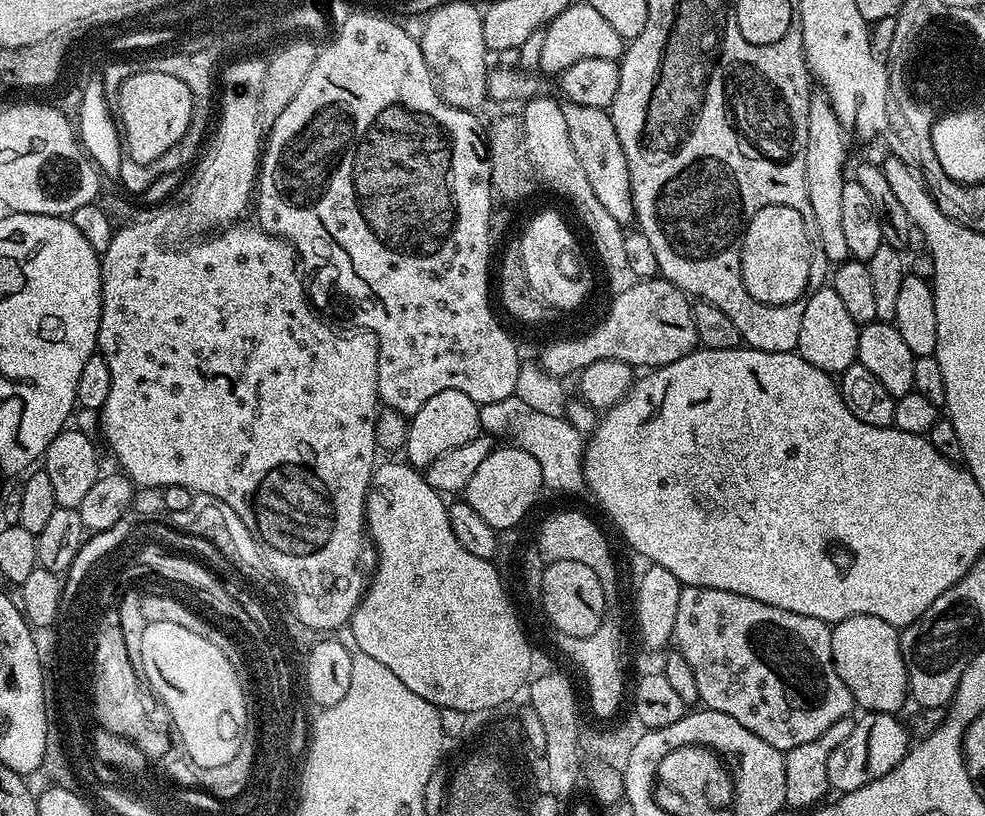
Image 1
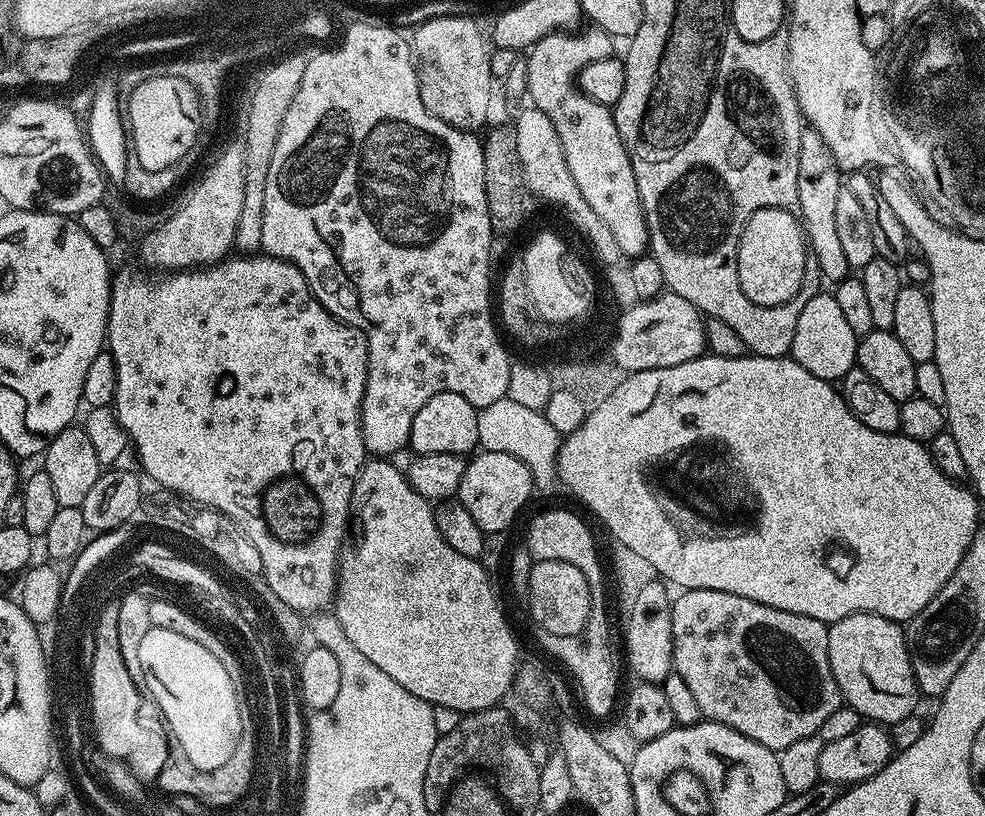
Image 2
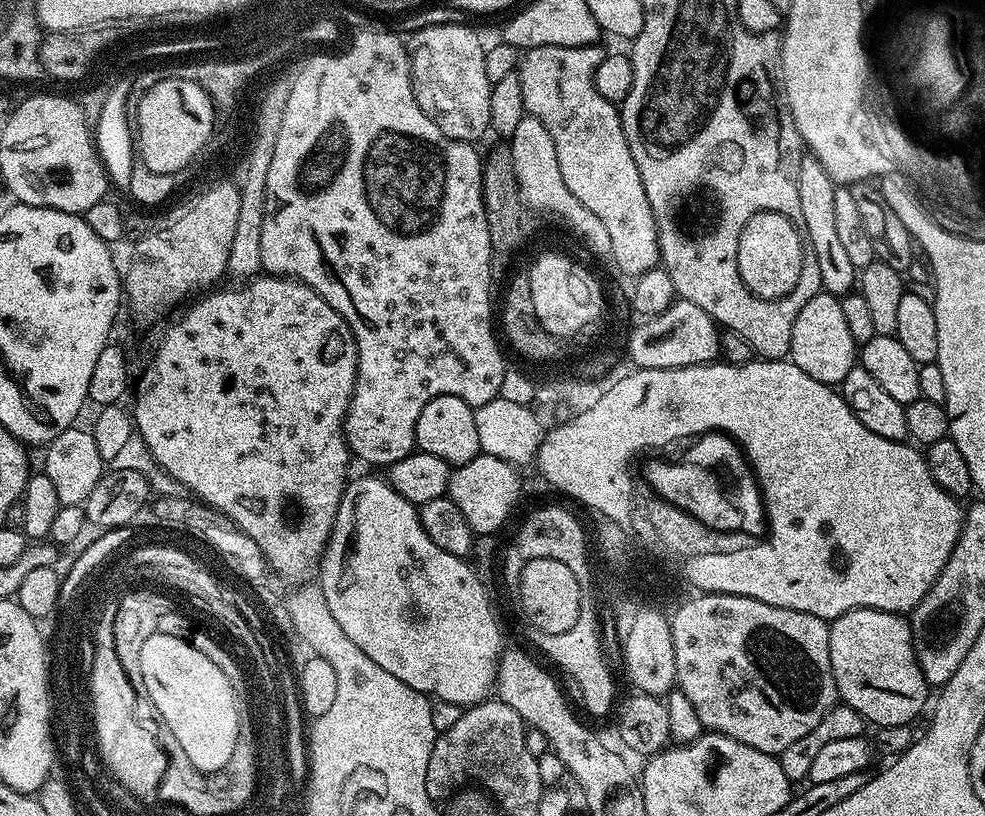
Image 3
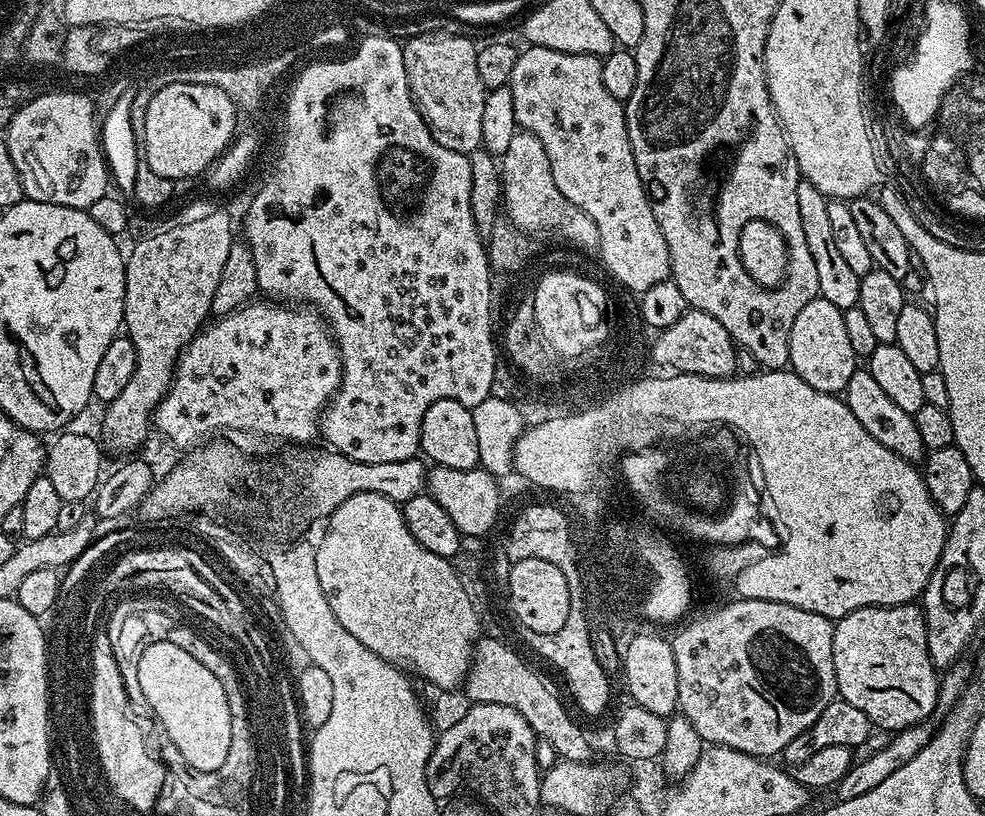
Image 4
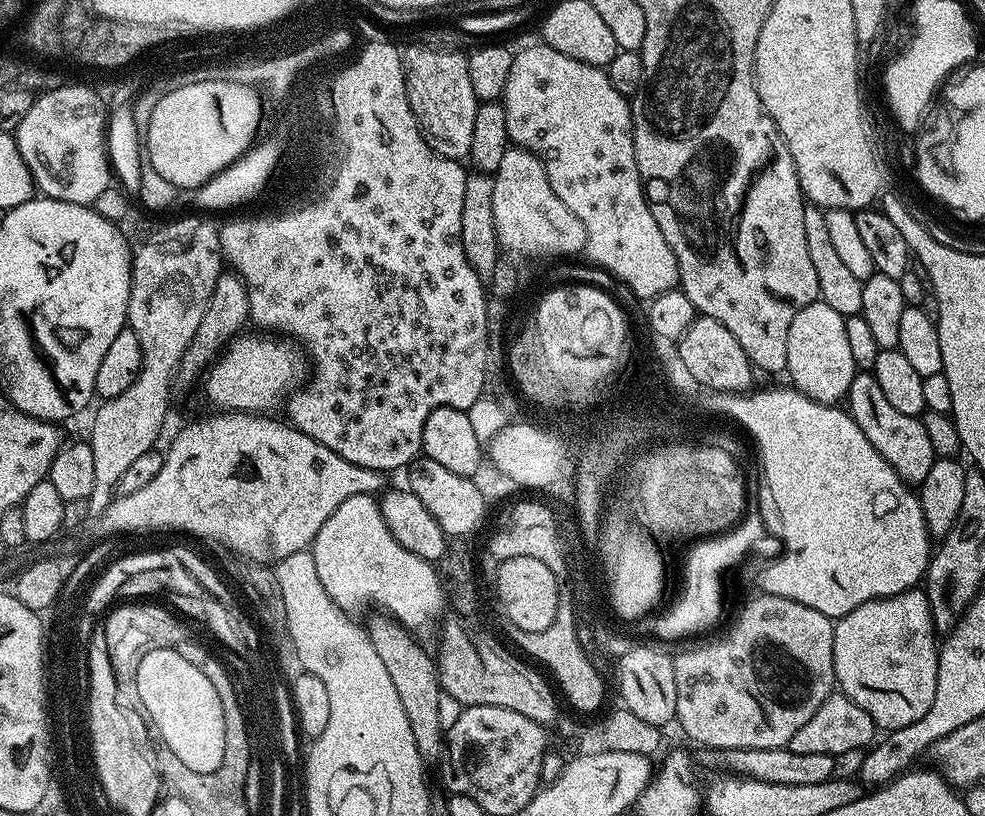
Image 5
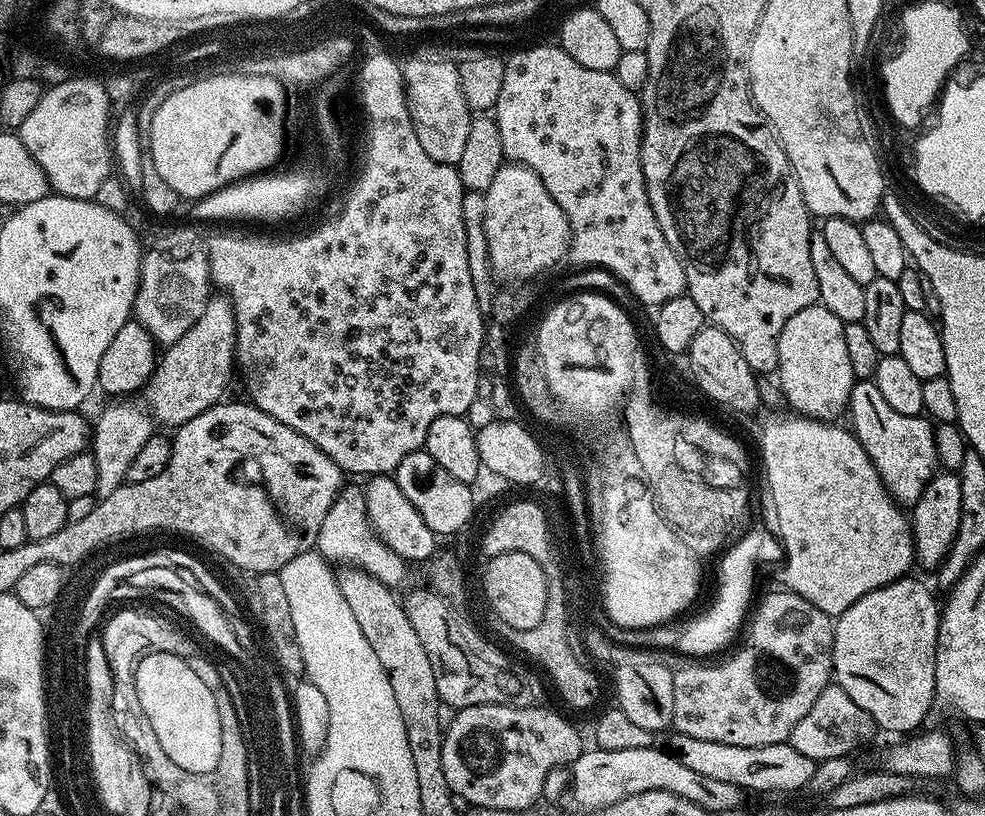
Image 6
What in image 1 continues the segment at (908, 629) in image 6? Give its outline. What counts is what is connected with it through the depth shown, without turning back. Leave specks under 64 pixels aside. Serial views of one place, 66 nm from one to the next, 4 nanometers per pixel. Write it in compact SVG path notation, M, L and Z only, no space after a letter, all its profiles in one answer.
M851 616L845 620L835 621L832 628L832 657L834 666L838 670L838 678L846 682L853 701L864 707L865 713L890 712L899 713L904 700L909 699L908 671L904 665L904 659L900 653L900 632L890 622L882 622L882 618L873 616Z

